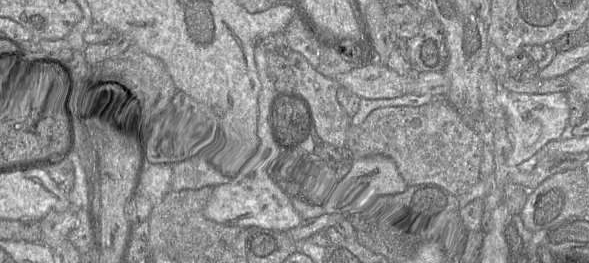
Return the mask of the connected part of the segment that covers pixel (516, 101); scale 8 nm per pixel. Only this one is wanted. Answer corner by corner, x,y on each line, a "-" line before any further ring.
498,82
497,102
503,107
507,117
507,131
512,150
506,164
515,169
535,155
547,143
560,139
568,133
569,106
564,92
549,94
516,93
505,89

